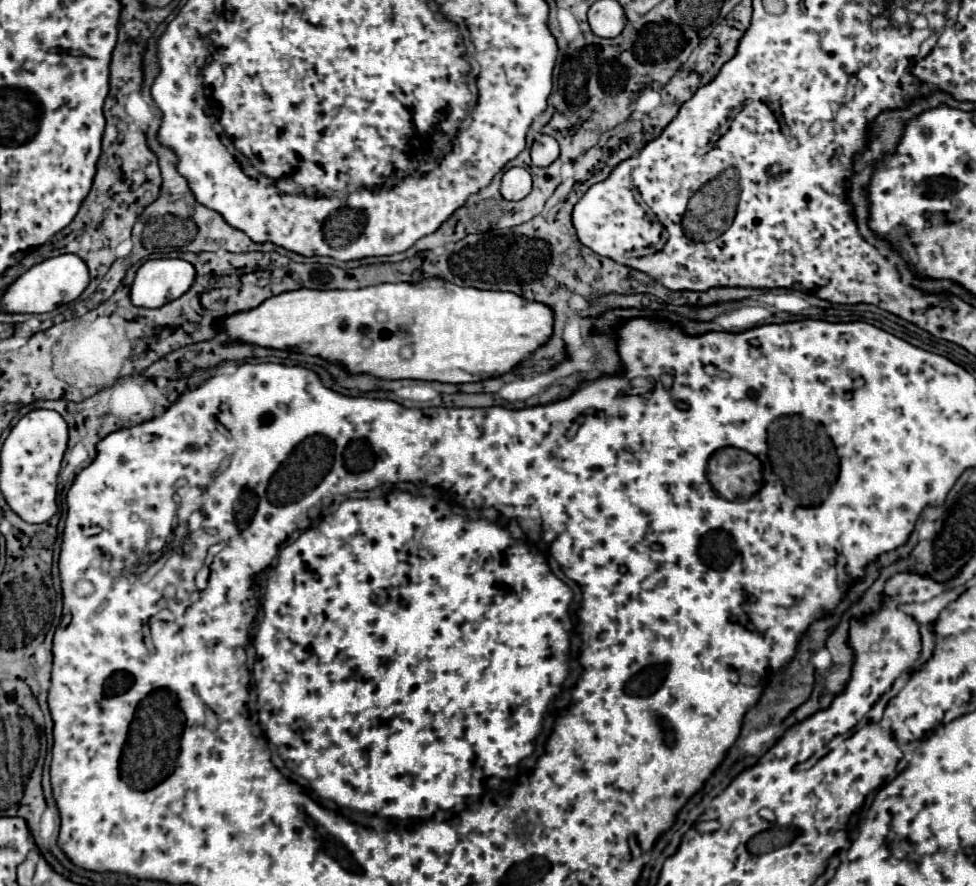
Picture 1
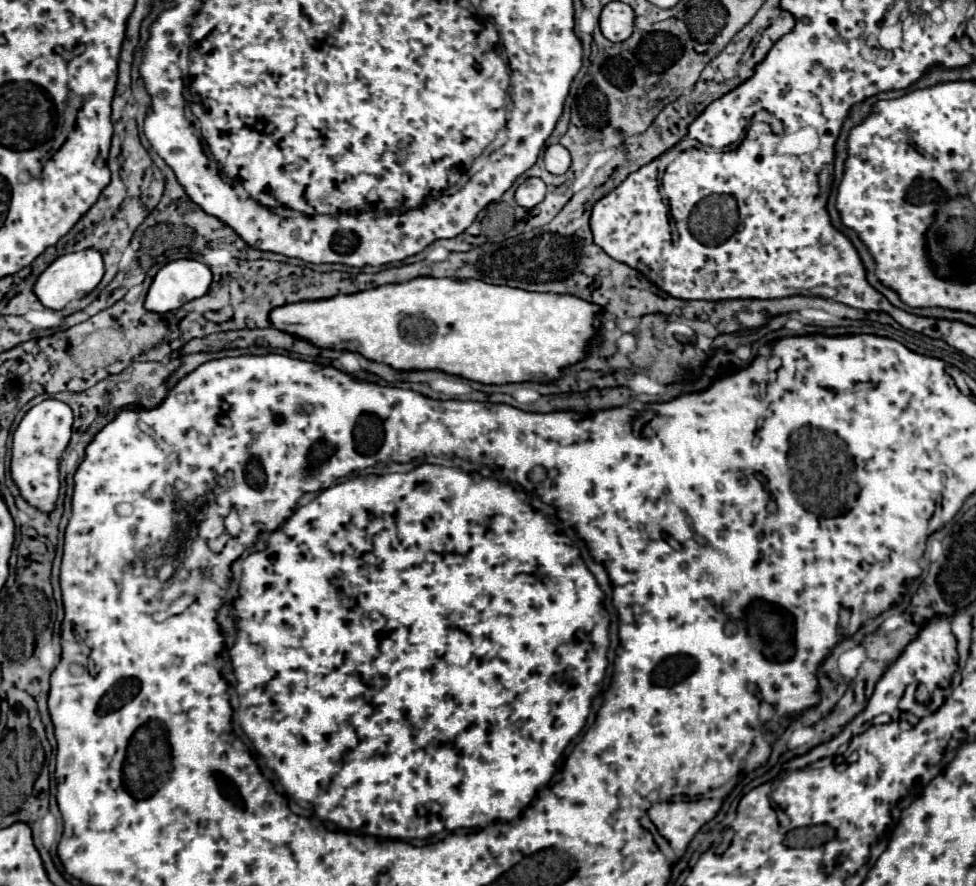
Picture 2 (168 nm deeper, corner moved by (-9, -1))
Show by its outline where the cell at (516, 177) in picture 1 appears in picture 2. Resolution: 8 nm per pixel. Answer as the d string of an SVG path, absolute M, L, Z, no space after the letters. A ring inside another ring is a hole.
M528 178L524 184L518 186L518 190L516 190L516 202L522 208L534 208L546 196L544 190L546 188L544 188L544 182L540 178Z

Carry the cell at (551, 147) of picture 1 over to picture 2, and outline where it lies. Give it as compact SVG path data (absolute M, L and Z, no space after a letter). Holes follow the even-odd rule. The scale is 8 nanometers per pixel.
M552 144L544 152L544 162L550 174L564 174L570 168L570 152L562 144Z

